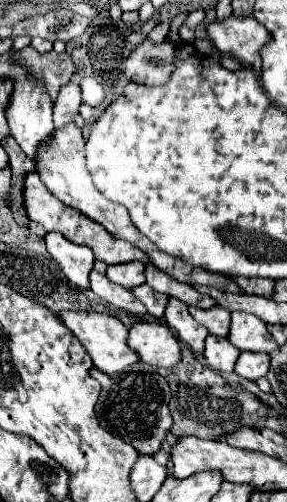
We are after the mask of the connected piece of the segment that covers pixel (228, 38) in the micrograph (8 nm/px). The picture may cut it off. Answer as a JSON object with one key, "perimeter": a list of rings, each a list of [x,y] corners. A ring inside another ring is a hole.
{"perimeter":[[[229,16],[225,20],[213,20],[207,26],[207,34],[209,40],[215,44],[215,48],[221,54],[229,54],[233,58],[237,58],[239,62],[251,66],[255,72],[261,72],[261,56],[259,50],[269,42],[269,32],[263,24],[259,24],[253,16]]]}

